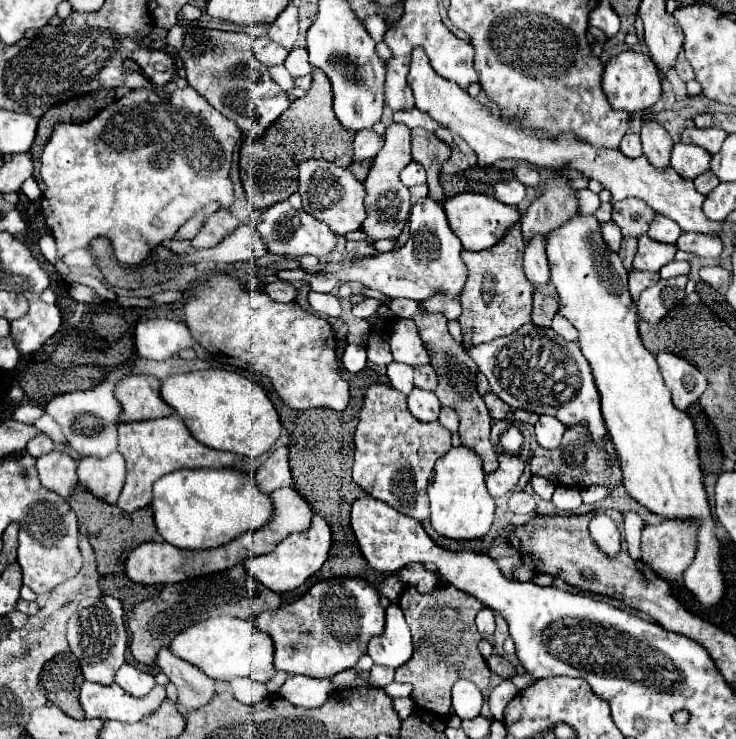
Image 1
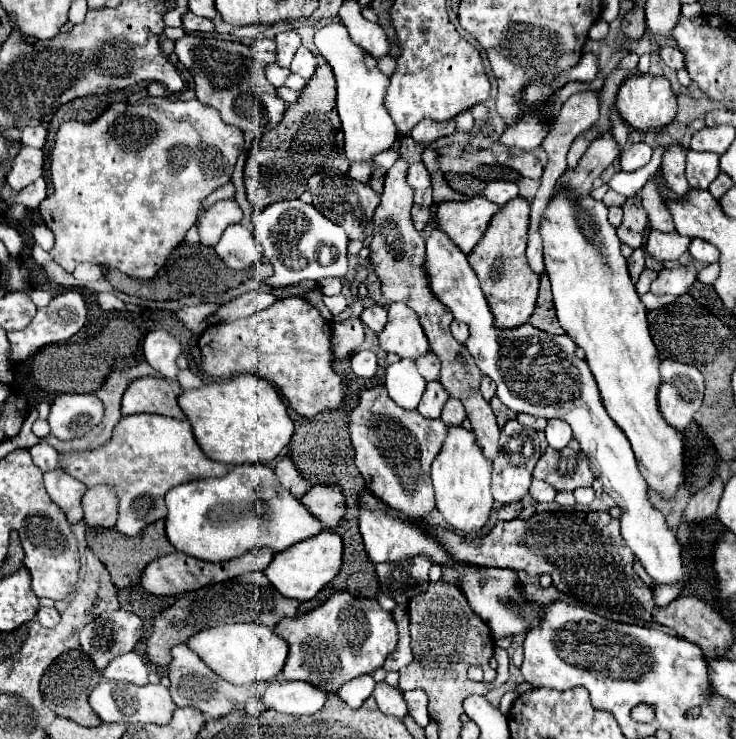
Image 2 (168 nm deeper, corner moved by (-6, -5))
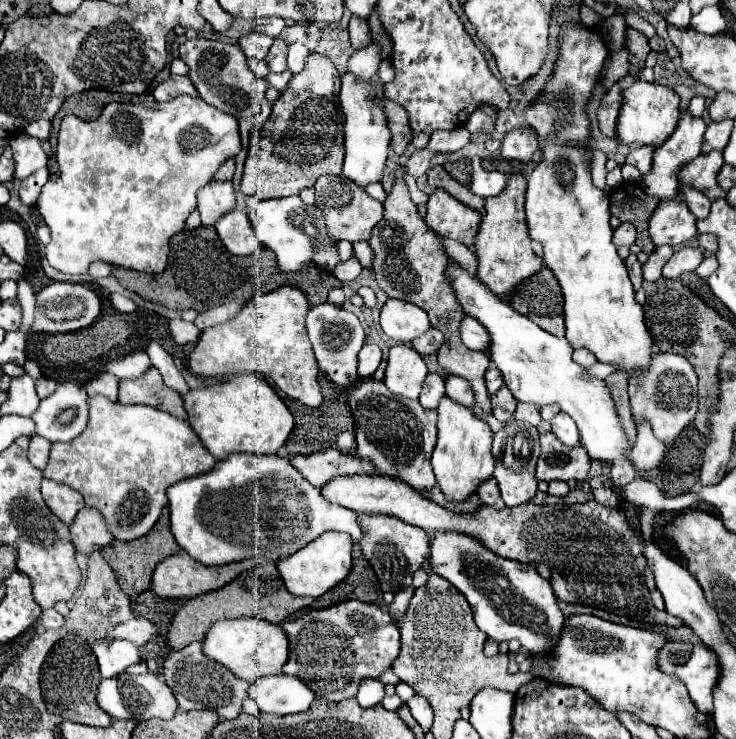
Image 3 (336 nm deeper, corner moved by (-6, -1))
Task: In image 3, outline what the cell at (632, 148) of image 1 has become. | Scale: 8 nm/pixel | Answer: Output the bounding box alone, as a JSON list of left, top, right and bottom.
[626,145,654,175]

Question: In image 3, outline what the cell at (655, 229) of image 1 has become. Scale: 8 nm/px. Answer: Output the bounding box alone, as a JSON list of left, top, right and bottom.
[642,111,706,201]

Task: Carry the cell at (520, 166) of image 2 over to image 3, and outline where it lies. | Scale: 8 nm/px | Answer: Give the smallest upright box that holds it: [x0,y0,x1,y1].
[502,129,538,163]

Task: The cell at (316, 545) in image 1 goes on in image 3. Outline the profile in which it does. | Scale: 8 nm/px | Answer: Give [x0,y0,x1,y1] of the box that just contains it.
[276,531,352,597]

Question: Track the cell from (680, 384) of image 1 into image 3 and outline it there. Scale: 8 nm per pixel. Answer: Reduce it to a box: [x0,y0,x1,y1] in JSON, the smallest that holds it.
[628,353,698,443]

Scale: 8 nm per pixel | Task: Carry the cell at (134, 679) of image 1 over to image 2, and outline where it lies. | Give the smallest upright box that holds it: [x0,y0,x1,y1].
[102,651,148,685]

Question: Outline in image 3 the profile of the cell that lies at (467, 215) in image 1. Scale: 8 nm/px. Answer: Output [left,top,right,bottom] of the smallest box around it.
[424,189,482,247]

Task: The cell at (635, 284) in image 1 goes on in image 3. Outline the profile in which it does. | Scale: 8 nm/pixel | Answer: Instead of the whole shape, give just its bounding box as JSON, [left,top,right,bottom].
[642,245,674,281]

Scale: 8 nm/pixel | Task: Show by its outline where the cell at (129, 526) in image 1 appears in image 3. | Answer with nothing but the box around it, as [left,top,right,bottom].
[100,509,180,595]

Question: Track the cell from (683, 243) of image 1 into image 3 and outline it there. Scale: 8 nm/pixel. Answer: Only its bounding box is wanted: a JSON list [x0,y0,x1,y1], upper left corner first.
[698,235,718,253]

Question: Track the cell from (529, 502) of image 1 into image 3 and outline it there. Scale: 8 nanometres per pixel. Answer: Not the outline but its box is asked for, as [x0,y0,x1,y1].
[478,479,506,511]

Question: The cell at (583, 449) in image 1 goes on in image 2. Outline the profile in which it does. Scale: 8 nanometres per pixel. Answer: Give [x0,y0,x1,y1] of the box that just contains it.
[532,439,594,491]

